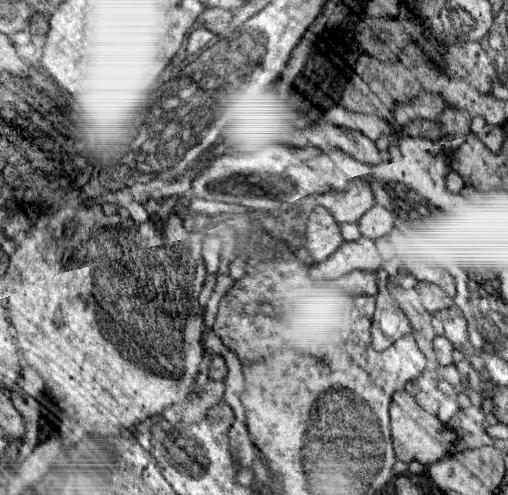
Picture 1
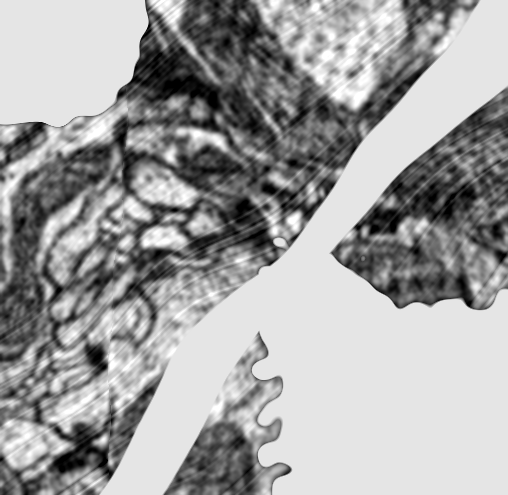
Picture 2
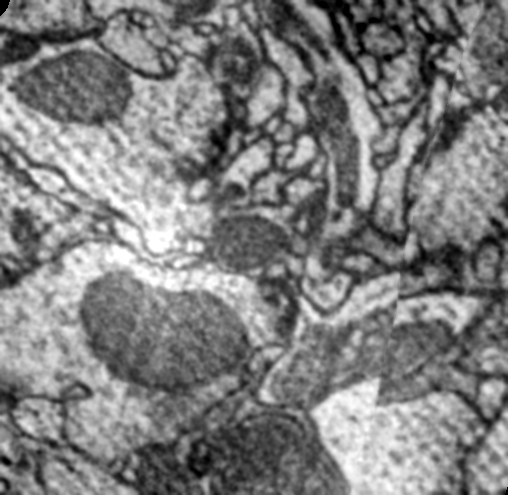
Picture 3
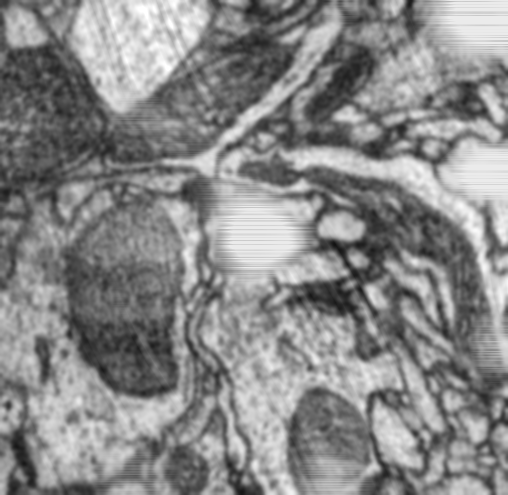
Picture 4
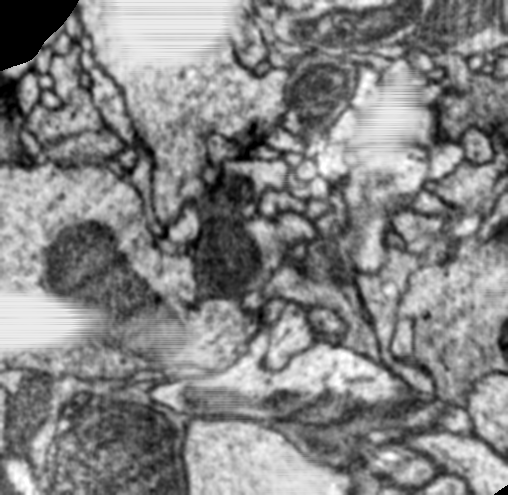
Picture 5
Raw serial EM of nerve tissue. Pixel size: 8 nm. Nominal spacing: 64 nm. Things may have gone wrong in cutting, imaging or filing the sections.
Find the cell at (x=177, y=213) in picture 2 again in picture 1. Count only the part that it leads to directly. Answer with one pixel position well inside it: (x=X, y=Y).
(x=350, y=231)

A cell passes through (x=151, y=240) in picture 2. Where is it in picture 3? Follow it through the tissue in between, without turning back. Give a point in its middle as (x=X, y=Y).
(x=234, y=185)

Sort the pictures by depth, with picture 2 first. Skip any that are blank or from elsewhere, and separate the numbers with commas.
2, 1, 4, 3, 5

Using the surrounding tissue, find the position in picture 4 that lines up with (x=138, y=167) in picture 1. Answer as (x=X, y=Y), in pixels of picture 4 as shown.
(x=166, y=148)

